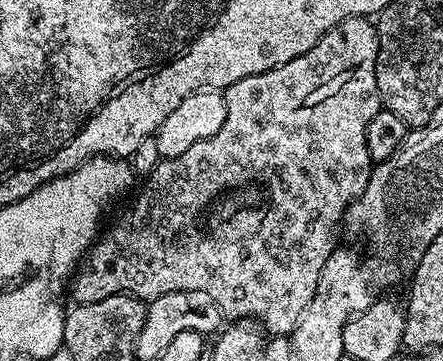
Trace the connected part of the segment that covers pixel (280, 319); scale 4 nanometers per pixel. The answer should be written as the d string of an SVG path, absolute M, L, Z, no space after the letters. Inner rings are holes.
M351 16L342 23L335 24L317 44L306 50L306 54L262 74L242 78L242 82L234 82L229 88L223 89L226 122L222 122L222 130L218 130L218 134L210 138L202 138L202 142L194 142L194 146L178 154L178 158L161 159L155 170L145 179L148 181L137 194L132 209L109 232L104 230L99 233L88 255L76 269L70 281L70 296L72 292L73 301L76 304L89 304L102 302L102 298L126 295L136 296L147 302L167 292L202 290L202 294L210 294L210 298L214 298L221 313L229 321L255 320L262 325L265 333L291 337L306 306L310 306L310 298L314 298L314 290L318 290L318 274L322 274L322 266L326 266L326 258L330 258L332 253L336 227L341 227L344 213L360 197L362 190L366 190L366 182L374 167L374 161L366 150L366 126L370 126L370 118L374 118L374 114L382 111L376 81L377 58L375 23L362 16Z

